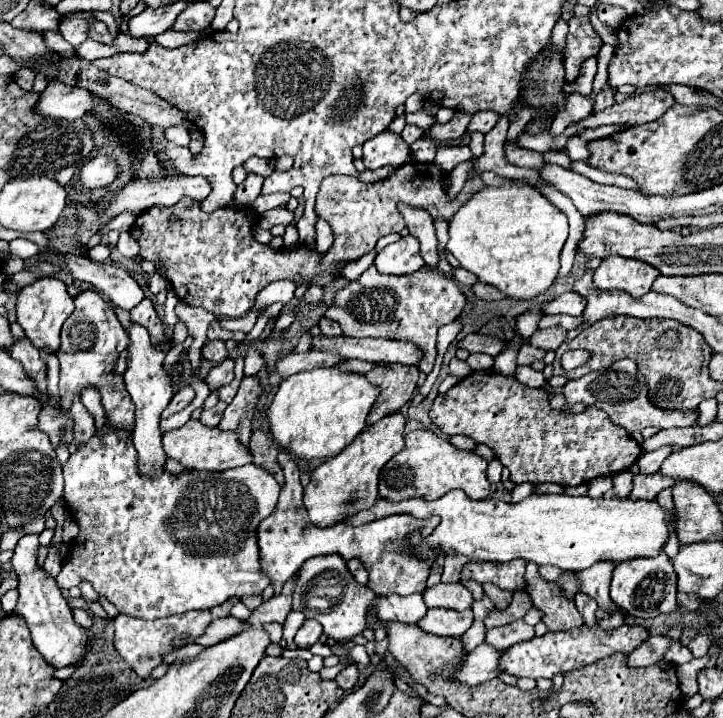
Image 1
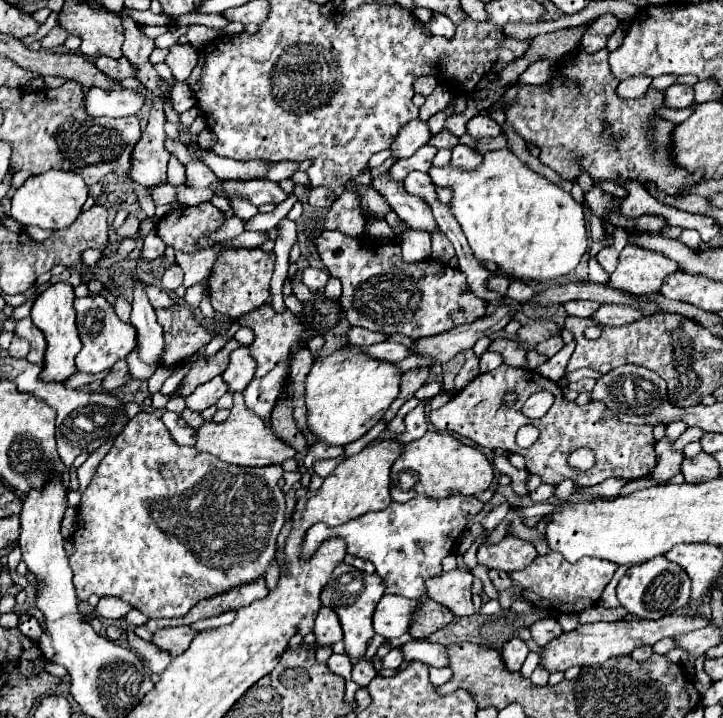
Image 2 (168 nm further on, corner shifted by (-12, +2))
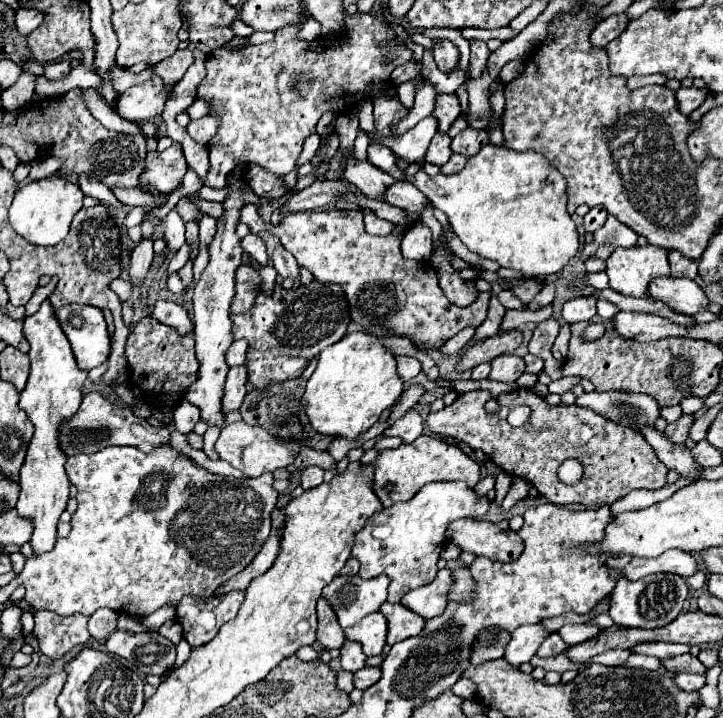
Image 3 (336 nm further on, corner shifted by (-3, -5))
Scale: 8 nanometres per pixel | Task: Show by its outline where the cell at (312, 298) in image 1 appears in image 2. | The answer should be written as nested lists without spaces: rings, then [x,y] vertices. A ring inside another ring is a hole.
[[[306,265],[302,267],[302,283],[310,289],[310,291],[320,291],[328,281],[328,275],[318,269],[318,267],[312,267],[312,265]]]

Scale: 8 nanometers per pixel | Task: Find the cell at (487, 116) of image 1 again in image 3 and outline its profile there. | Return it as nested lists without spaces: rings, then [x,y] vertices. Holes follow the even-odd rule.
[[[465,128],[453,138],[451,150],[457,154],[465,156],[475,156],[485,144],[489,144],[489,134],[487,130],[475,130],[475,128]]]

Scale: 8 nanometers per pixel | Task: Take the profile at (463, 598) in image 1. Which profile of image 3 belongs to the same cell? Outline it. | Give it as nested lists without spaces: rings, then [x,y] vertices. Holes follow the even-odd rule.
[[[443,568],[437,572],[433,582],[407,592],[403,596],[401,604],[407,606],[409,610],[417,612],[425,620],[441,616],[447,608],[447,602],[449,602],[447,594],[449,594],[451,586],[453,586],[453,572],[449,568]]]

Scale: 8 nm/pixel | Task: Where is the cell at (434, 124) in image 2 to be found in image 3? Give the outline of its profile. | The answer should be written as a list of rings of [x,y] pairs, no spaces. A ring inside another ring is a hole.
[[[437,94],[435,100],[435,114],[439,132],[447,132],[457,116],[461,116],[461,106],[457,94]]]

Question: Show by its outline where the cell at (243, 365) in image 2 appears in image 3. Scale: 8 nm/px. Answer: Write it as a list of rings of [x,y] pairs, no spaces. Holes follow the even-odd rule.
[[[235,366],[229,370],[227,374],[227,382],[225,382],[225,394],[223,394],[223,400],[221,400],[221,406],[223,406],[223,412],[229,412],[229,410],[237,410],[247,394],[245,390],[247,386],[247,366]]]

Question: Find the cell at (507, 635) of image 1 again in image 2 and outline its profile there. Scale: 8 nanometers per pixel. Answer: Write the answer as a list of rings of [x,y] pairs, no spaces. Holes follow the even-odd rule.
[[[550,617],[550,619],[542,619],[540,623],[534,623],[534,625],[530,627],[530,633],[532,633],[534,641],[536,641],[540,647],[544,647],[544,643],[550,643],[550,641],[556,639],[558,635],[562,635],[564,631],[562,631],[560,623]]]

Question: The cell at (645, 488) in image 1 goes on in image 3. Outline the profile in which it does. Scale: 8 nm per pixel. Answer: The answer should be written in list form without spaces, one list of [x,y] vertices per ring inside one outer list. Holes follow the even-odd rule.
[[[685,414],[685,416],[679,418],[677,422],[667,424],[667,428],[665,428],[665,438],[671,440],[673,444],[677,444],[677,446],[685,446],[685,440],[687,440],[687,434],[689,434],[691,424],[693,424],[693,416],[687,416],[687,414]]]

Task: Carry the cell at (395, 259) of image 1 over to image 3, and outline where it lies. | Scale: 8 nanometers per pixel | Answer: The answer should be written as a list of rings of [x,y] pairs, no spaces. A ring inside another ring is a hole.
[[[421,222],[413,224],[401,240],[401,252],[403,252],[403,258],[409,258],[409,260],[429,260],[433,254],[431,230]]]

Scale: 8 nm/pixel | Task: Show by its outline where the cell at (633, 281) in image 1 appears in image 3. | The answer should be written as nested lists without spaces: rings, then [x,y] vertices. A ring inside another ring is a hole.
[[[657,246],[619,248],[607,258],[609,288],[623,296],[647,296],[649,282],[657,276],[669,276],[667,250]]]

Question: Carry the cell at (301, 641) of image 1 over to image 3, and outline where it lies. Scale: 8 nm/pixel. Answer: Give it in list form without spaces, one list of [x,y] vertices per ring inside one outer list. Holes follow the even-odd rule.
[[[319,598],[317,602],[317,618],[319,618],[319,626],[317,626],[317,642],[321,642],[327,650],[331,648],[341,648],[345,634],[341,630],[341,626],[337,624],[335,612],[331,610],[331,606]]]

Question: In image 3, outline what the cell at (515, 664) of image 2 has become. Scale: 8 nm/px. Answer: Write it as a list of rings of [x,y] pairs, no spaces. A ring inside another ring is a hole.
[[[529,624],[529,626],[519,626],[515,630],[515,634],[511,636],[511,642],[505,648],[505,660],[511,666],[521,666],[523,662],[529,662],[531,656],[535,654],[535,650],[539,648],[539,642],[543,642],[543,638],[549,632],[539,626],[539,624]]]

